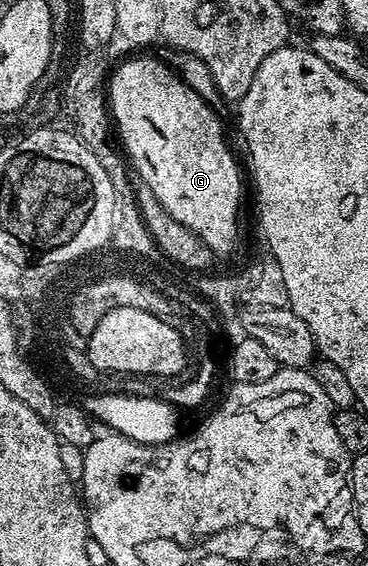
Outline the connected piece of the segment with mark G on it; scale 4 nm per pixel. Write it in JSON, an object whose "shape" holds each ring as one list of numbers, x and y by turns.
{"shape":[[128,60,110,76,110,116,122,148,124,143,123,151,131,167,134,172,136,167,139,179,154,190,154,198,166,206,166,212,176,222,182,222,182,226,198,234,198,238,210,246,213,257,224,258,227,252,234,251,236,239,240,236,244,184,240,181,240,168,224,141,224,128,215,110,166,65,156,60]]}

